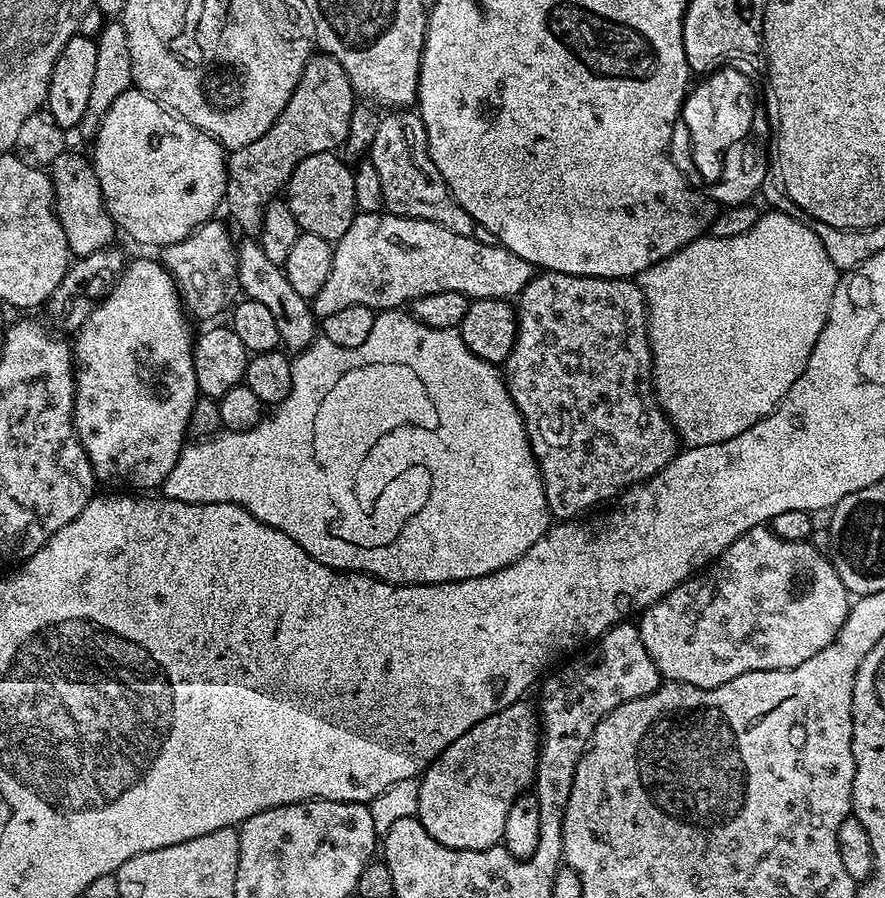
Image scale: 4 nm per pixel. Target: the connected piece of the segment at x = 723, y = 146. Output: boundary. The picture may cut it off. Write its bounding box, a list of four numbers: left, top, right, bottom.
[680,65,754,184]

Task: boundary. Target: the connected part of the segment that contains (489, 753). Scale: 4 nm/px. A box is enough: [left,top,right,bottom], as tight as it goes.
[415,703,542,852]

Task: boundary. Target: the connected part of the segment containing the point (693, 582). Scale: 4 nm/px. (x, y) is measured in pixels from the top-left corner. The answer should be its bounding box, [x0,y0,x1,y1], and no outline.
[638,526,849,688]

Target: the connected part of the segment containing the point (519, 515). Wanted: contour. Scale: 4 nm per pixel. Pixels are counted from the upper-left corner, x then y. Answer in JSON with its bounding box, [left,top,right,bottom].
[163,310,550,585]

